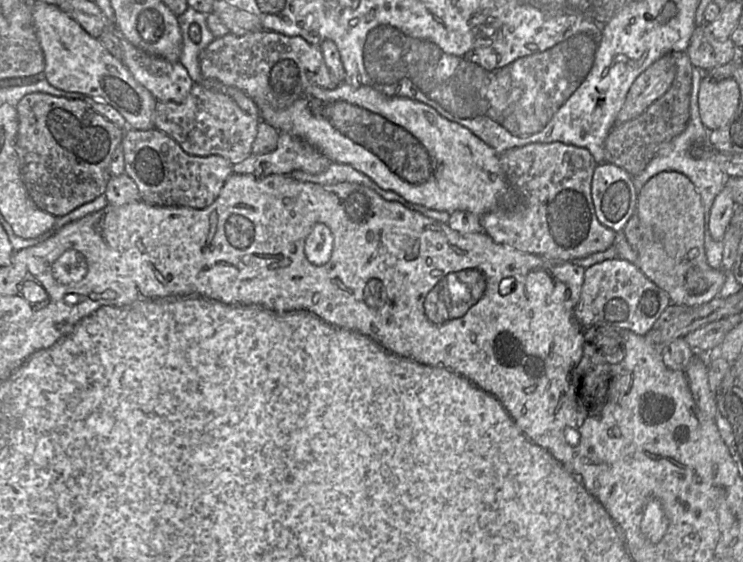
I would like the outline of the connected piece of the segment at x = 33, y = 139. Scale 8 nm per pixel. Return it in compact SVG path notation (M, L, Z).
M36 92L24 96L16 110L21 177L39 209L61 217L105 193L112 156L122 143L124 130L80 99Z

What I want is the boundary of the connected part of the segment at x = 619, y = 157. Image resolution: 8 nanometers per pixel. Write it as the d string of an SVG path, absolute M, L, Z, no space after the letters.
M686 52L671 53L667 55L674 56L676 65L676 75L669 90L638 117L615 125L607 136L604 144L605 161L623 168L632 176L641 173L663 146L685 131L690 120L693 65Z

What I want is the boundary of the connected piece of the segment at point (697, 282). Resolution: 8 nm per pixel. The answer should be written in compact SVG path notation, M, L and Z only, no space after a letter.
M676 171L654 175L638 194L636 213L640 221L638 269L668 293L671 303L696 306L717 297L726 271L708 264L704 248L704 207L689 178Z

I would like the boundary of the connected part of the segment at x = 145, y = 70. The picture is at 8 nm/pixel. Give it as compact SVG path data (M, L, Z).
M121 37L123 64L158 102L182 103L194 81L183 64L150 55Z

